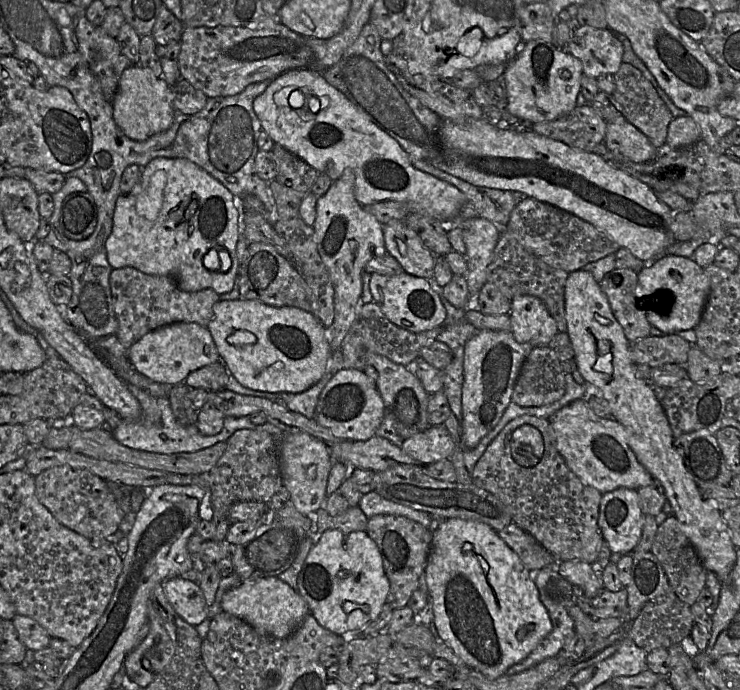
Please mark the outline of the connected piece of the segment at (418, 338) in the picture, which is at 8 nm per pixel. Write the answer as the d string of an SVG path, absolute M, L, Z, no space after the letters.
M375 302L361 303L354 322L341 344L343 368L364 371L368 355L379 354L394 363L414 370L417 359L421 359L420 352L422 348L435 341L443 329L444 323L428 331L413 333L393 324Z

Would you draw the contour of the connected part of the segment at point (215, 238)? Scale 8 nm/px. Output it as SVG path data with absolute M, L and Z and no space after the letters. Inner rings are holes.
M154 158L142 168L141 179L132 188L132 190L129 193L121 193L116 200L113 216L113 227L105 244L107 260L113 269L133 267L145 274L169 277L176 282L181 290L186 292L197 292L210 288L213 289L218 295L228 293L233 289L239 272L239 261L237 258L236 247L239 237L242 236L242 214L243 212L239 207L238 197L234 196L217 179L212 177L208 172L197 166L192 161L186 158ZM214 248L223 248L230 254L232 266L227 272L213 271L204 266L204 256Z

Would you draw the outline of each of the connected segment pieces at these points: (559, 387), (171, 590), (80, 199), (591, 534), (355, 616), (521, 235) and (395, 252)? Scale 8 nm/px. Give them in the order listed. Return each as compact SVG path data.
M534 347L521 366L511 402L521 407L551 404L565 394L564 376L554 349Z
M173 577L162 583L164 594L175 612L195 627L208 617L209 608L193 578Z
M88 192L66 196L59 220L64 236L75 241L85 240L94 232L97 221L97 206Z
M521 415L509 421L491 441L472 473L473 483L496 496L508 509L512 522L531 534L556 561L595 563L604 541L598 526L602 493L582 482L567 466L554 444L550 421Z
M328 529L311 548L297 579L298 593L307 602L310 613L317 622L331 632L342 635L359 631L373 622L386 603L390 583L385 574L382 556L376 543L366 531L346 533Z
M524 197L514 207L505 230L513 234L528 251L543 262L569 273L616 253L620 248L590 223L553 205L529 197Z
M404 220L383 224L387 253L402 266L404 272L433 280L436 256L424 246L421 238Z

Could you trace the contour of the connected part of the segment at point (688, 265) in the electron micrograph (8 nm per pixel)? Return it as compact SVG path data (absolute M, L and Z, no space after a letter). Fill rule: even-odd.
M672 254L662 255L656 258L651 263L646 264L638 272L638 282L635 289L635 295L640 306L644 307L646 317L649 323L666 334L677 334L682 330L694 329L700 319L710 292L710 278L704 268L700 267L693 258L687 258ZM646 299L657 299L655 304L652 304Z

